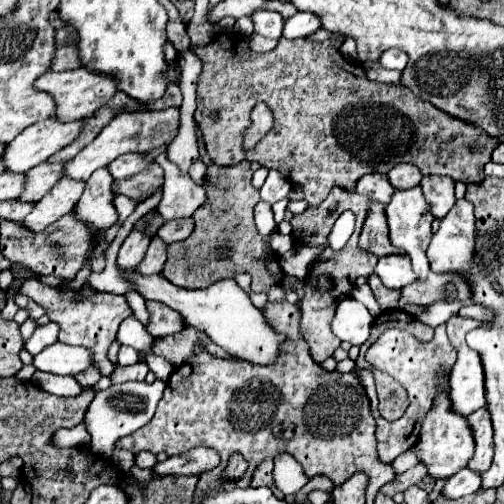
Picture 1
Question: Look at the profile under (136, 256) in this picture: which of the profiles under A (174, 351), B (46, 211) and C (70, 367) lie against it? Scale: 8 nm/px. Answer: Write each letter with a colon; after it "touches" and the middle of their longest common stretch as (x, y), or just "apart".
A: apart
B: apart
C: apart

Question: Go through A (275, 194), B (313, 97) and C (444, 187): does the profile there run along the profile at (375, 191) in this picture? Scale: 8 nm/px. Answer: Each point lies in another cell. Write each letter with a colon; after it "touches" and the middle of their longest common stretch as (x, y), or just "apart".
A: apart
B: touches (366, 174)
C: apart

